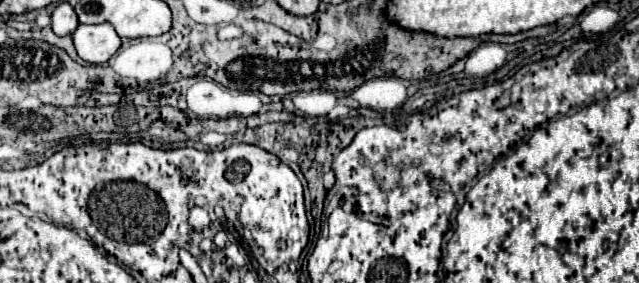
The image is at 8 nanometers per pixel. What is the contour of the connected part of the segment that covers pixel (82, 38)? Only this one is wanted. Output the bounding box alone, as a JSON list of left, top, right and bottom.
[72,23,120,65]

